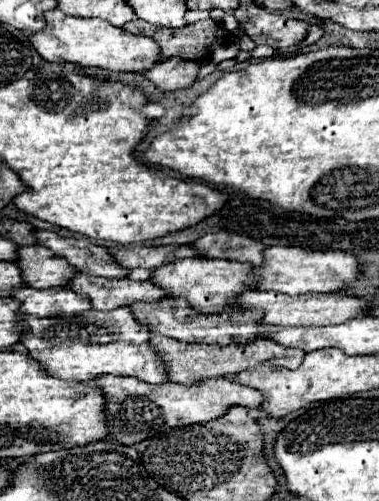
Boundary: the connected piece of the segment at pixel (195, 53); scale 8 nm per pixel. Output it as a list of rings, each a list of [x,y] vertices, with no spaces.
[[[136,19],[136,21],[130,21],[128,25],[124,25],[122,29],[128,31],[128,33],[134,33],[134,35],[148,35],[148,37],[152,37],[160,45],[160,55],[162,57],[178,55],[178,57],[184,57],[186,61],[204,61],[208,57],[208,49],[210,49],[210,55],[212,55],[220,45],[230,45],[234,41],[234,35],[224,27],[224,23],[212,21],[212,19],[198,21],[198,23],[192,23],[192,25],[180,27],[180,29],[156,27],[152,23]]]

